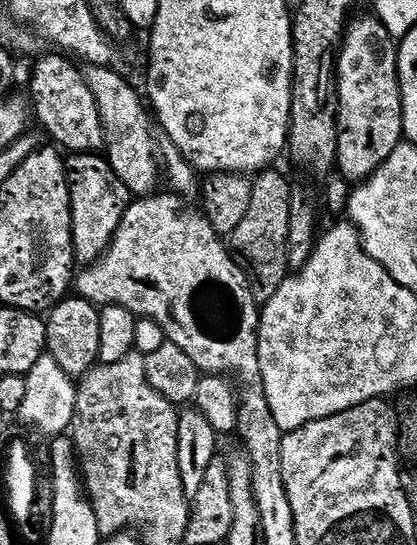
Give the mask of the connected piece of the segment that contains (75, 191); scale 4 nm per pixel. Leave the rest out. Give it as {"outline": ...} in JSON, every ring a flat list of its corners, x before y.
{"outline":[[73,153,67,158,68,184,72,191,72,250,81,266,99,261,108,252,113,237,124,222,124,212,130,204,126,183,103,156,96,153]]}

